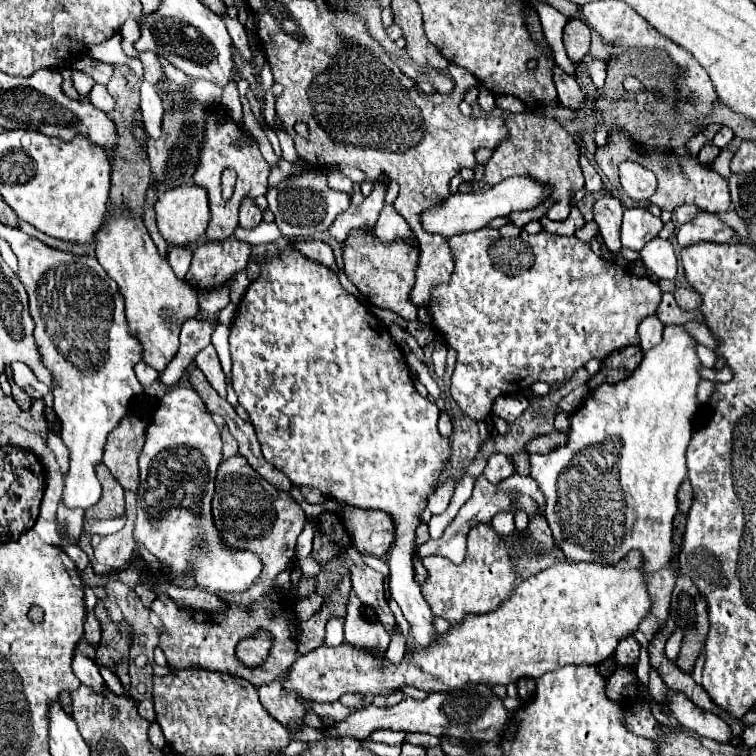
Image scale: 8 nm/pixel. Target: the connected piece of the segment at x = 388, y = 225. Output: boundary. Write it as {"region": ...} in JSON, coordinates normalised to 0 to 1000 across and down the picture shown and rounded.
{"region":[[[511,270],[503,280],[503,288],[495,299],[495,310],[508,317],[508,320],[519,320],[524,315],[545,315],[548,310],[540,299],[540,294],[534,294],[534,288],[524,280],[524,275],[519,270]]]}

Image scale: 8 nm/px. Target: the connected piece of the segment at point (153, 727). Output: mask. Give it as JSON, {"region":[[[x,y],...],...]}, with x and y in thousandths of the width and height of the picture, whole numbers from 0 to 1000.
{"region":[[[204,955],[204,958],[198,958],[198,966],[196,966],[196,976],[198,976],[198,981],[206,987],[206,989],[217,989],[220,987],[220,979],[217,979],[217,971],[214,971],[214,966],[212,966],[212,960]]]}

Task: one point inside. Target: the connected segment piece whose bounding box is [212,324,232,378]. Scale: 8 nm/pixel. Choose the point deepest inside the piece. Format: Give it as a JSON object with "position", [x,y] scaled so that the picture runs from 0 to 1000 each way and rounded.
{"position":[291,446]}

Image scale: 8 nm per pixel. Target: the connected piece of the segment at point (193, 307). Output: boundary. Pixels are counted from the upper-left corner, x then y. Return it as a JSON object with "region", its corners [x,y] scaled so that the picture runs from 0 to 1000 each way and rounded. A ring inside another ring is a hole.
{"region":[[[167,272],[140,288],[130,302],[127,344],[156,376],[167,397],[169,429],[190,458],[188,476],[214,492],[235,466],[235,442],[241,426],[265,413],[259,386],[243,370],[233,368],[222,344],[209,336],[209,328],[201,320],[188,288],[172,283]]]}

